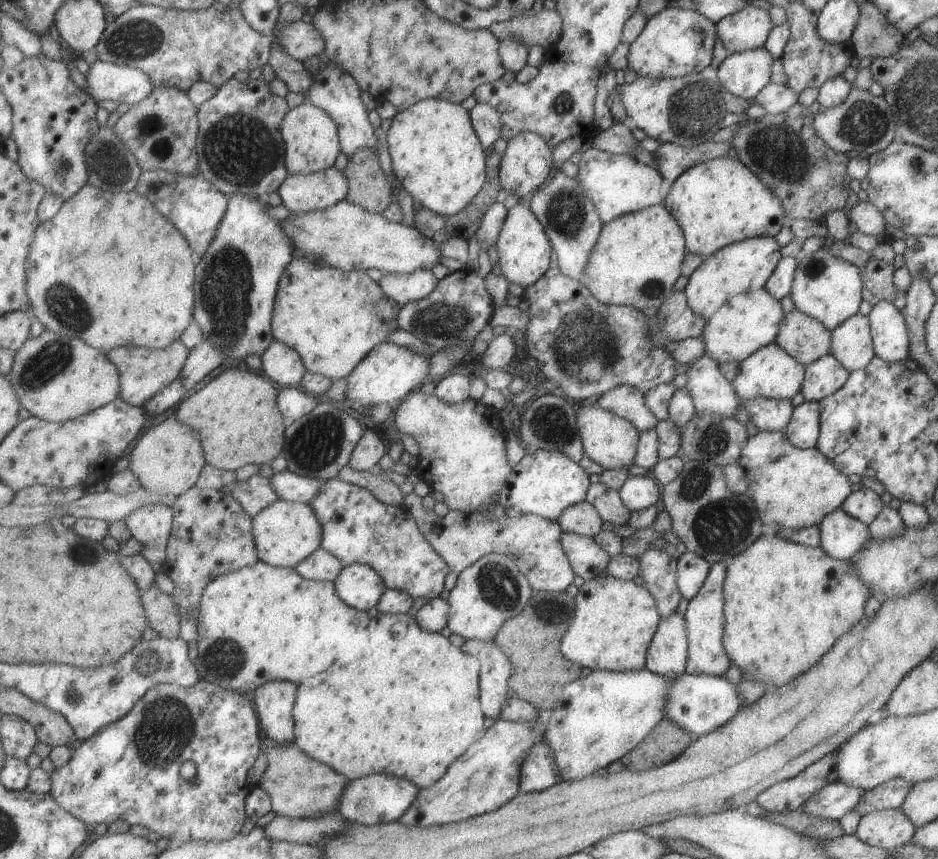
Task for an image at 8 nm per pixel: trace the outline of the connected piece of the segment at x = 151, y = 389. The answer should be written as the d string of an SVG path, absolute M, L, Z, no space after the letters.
M180 339L164 349L126 346L114 348L107 353L108 357L118 366L121 375L121 398L133 406L143 408L150 398L180 378L190 354L191 350Z

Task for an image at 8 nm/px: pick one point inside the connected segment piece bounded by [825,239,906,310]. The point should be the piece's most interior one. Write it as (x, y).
(875, 266)

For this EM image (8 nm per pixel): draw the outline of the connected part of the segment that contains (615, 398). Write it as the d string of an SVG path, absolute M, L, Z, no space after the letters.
M629 385L614 386L592 403L634 423L639 433L655 428L658 421L644 405L642 392Z

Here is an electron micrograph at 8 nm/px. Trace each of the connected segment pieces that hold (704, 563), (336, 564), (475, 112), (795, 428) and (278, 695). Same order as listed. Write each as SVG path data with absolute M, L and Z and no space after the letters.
M685 551L677 558L676 585L685 600L695 596L709 569L710 562L695 553Z
M321 547L294 569L308 579L335 582L344 568L340 558Z
M477 103L470 113L483 146L490 151L491 146L504 136L502 114L489 103Z
M803 401L792 410L791 420L783 430L787 440L797 448L816 446L819 434L819 405L815 401Z
M269 681L254 692L264 734L281 745L296 742L294 706L298 686L293 681Z

